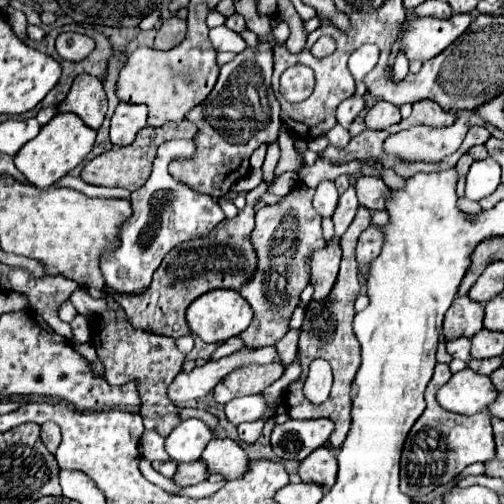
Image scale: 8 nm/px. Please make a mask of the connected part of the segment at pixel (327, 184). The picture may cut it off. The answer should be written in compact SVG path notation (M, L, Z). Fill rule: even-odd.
M321 181L315 189L315 197L313 197L313 207L319 211L321 217L331 217L333 211L337 209L337 187L331 181Z

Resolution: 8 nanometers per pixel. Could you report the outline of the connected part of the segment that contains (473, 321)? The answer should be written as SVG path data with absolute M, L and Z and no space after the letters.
M467 295L457 297L449 311L445 313L445 339L453 341L463 337L465 333L471 333L467 337L473 337L483 327L483 305L471 301Z

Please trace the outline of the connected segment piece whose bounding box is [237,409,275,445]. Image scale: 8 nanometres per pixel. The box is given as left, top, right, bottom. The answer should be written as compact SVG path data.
M269 409L269 415L265 415L265 419L259 419L259 421L255 421L255 423L241 423L241 425L237 427L239 441L241 441L241 443L245 443L245 445L253 445L253 443L259 439L259 435L261 435L261 431L263 431L265 421L267 421L267 419L271 419L273 415L275 415L275 411L273 411L273 409Z

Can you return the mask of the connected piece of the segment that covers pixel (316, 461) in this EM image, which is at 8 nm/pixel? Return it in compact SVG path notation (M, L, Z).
M327 447L313 451L299 465L299 477L303 483L317 483L323 487L333 487L337 479L337 459Z

